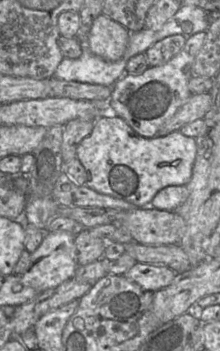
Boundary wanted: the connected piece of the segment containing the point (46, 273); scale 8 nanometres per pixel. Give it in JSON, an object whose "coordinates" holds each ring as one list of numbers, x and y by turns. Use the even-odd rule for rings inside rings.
{"coordinates":[[65,231,47,232,41,244,31,253,29,266,20,276,25,285,41,293,73,278,78,266,75,235]]}

